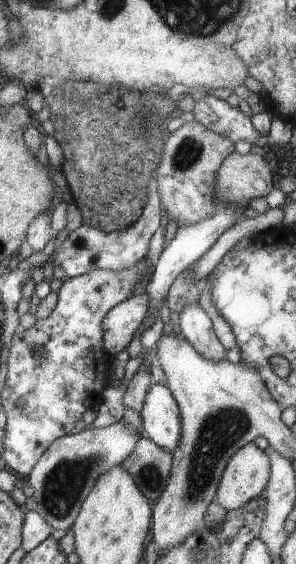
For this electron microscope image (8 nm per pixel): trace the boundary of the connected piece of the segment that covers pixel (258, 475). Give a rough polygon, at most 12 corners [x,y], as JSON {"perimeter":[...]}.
{"perimeter":[[253,442],[225,465],[214,501],[240,508],[269,481]]}

